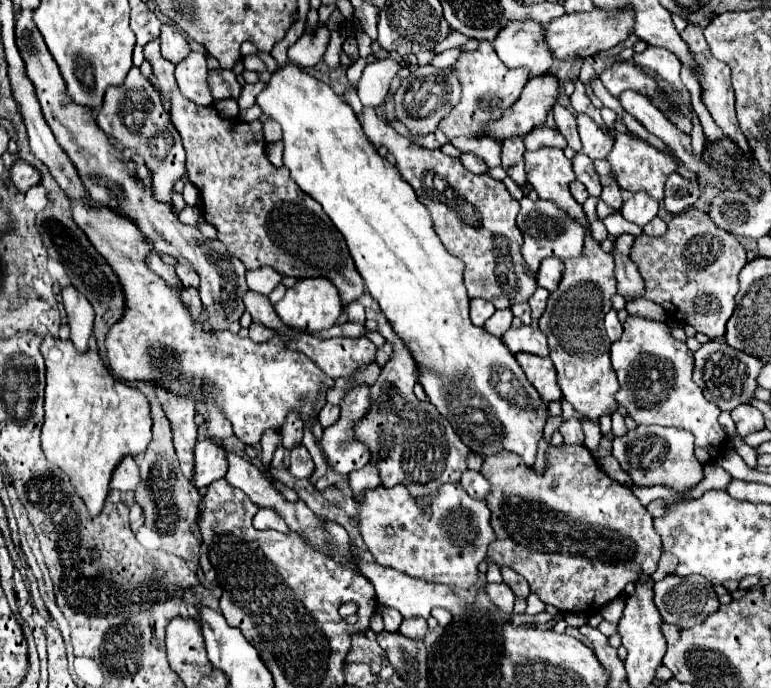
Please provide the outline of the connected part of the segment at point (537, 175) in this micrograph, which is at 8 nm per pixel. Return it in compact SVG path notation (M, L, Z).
M542 147L536 151L526 151L524 161L528 183L540 199L554 201L560 209L568 211L580 223L588 221L582 205L576 203L576 199L570 195L568 183L574 181L574 171L572 161L566 159L562 149Z

